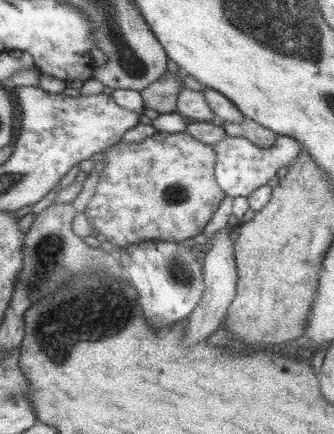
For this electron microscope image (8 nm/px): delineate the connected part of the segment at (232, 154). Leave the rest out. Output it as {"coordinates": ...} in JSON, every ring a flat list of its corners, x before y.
{"coordinates":[[278,134,273,147,261,149,243,137,227,136,214,145,217,154,215,177,219,187,233,197,247,197,255,189,267,185,267,181,277,175,277,170,283,165,289,167,290,163,300,154,302,143,290,138,288,135]]}

